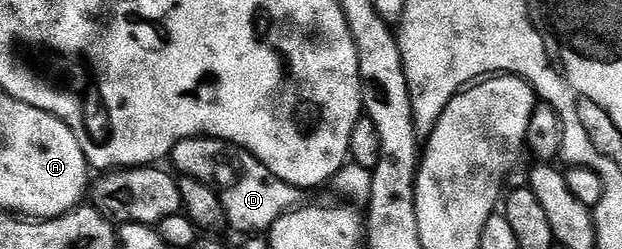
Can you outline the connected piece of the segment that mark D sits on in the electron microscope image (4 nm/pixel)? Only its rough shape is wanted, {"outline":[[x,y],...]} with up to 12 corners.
{"outline":[[183,138],[169,162],[221,200],[226,225],[266,232],[301,191],[247,150]]}

